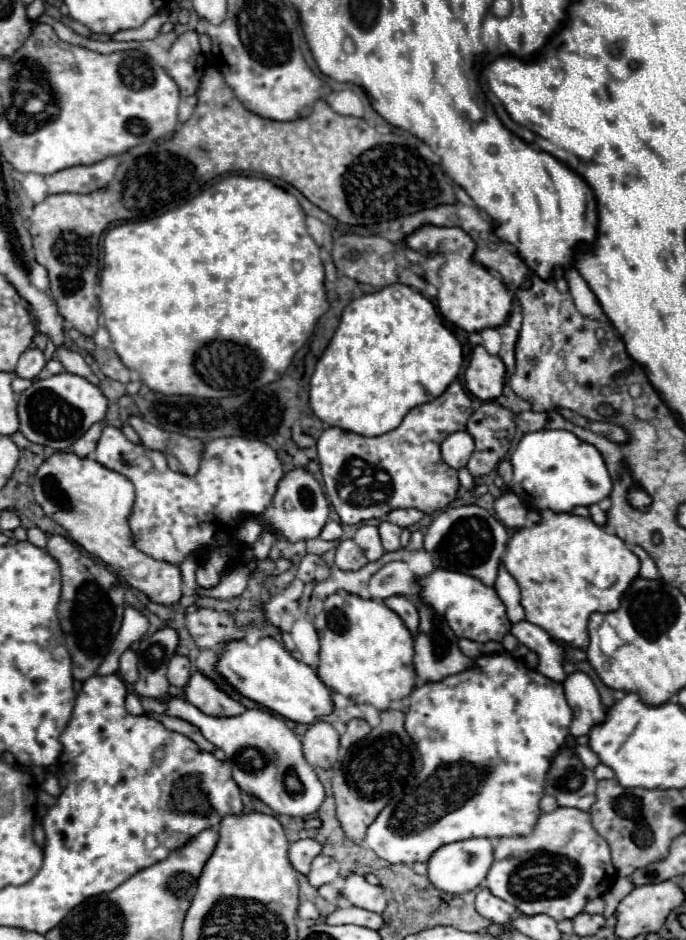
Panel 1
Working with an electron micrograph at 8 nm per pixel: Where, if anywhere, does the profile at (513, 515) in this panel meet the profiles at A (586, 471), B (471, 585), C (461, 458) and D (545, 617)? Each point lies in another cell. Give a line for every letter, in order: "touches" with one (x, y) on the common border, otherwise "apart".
A: touches (518, 496)
B: apart
C: apart
D: touches (519, 528)

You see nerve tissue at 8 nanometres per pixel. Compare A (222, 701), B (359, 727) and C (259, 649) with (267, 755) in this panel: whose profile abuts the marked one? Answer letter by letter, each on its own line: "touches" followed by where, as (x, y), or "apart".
A: touches (207, 713)
B: apart
C: touches (274, 713)

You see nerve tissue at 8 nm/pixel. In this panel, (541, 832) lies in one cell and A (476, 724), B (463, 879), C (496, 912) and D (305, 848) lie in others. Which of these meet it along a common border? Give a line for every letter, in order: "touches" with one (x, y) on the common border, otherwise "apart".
A: touches (521, 835)
B: touches (492, 854)
C: touches (502, 899)
D: apart

